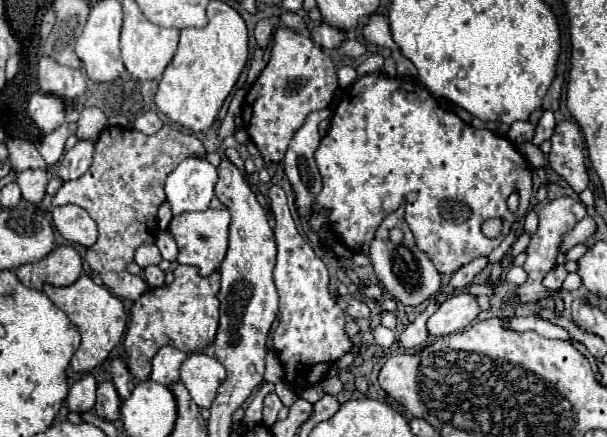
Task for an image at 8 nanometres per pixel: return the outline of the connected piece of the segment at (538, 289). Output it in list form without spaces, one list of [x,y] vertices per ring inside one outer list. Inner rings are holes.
[[[559,197],[555,201],[549,201],[545,203],[541,209],[539,209],[539,229],[535,235],[531,235],[531,243],[527,247],[527,263],[525,263],[525,271],[529,273],[529,279],[527,283],[519,285],[517,287],[517,293],[521,297],[521,301],[535,301],[537,297],[543,297],[545,295],[545,287],[541,285],[541,279],[545,277],[545,273],[549,269],[553,269],[555,265],[555,259],[559,255],[557,251],[557,243],[561,243],[561,235],[565,235],[567,231],[573,229],[573,225],[577,221],[581,221],[587,213],[585,213],[585,205],[581,201],[575,201],[571,197]]]

